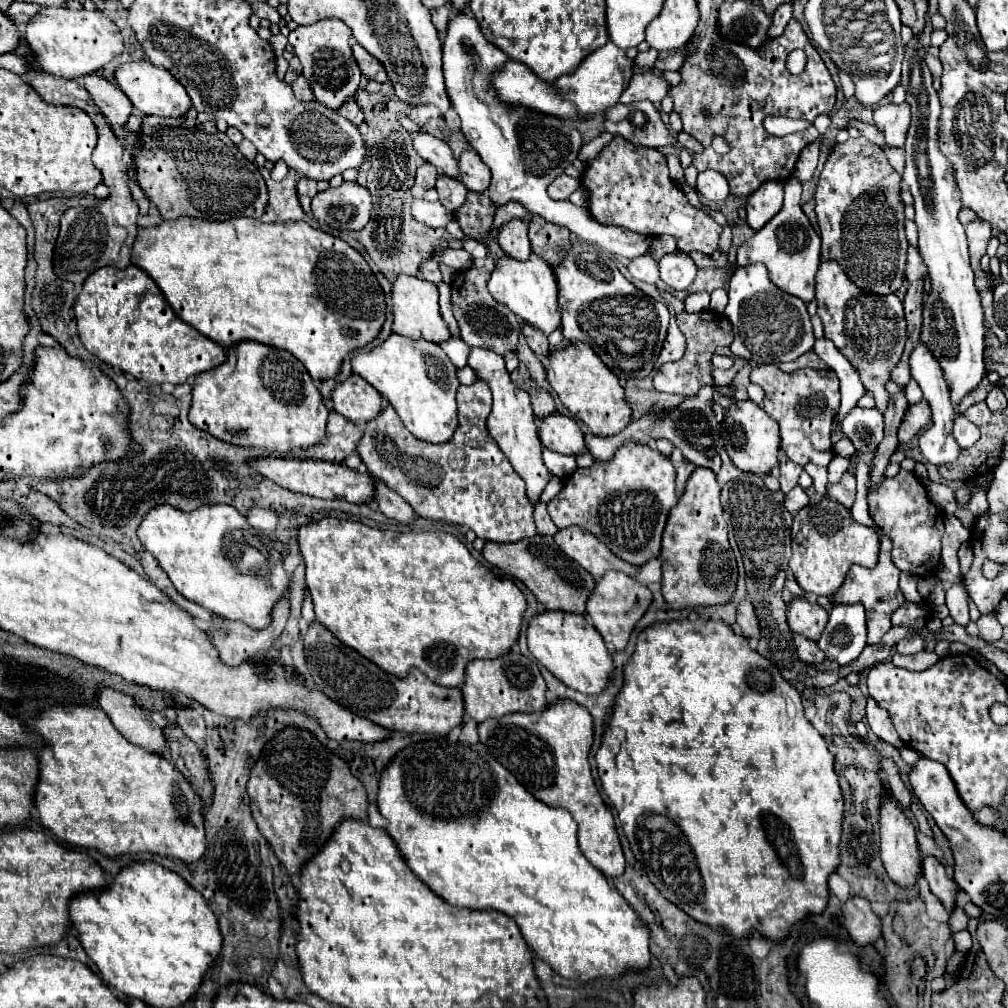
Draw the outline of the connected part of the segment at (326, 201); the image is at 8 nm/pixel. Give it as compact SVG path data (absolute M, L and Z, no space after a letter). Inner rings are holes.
M356 182L318 192L310 206L316 220L338 230L362 230L372 214L370 192Z

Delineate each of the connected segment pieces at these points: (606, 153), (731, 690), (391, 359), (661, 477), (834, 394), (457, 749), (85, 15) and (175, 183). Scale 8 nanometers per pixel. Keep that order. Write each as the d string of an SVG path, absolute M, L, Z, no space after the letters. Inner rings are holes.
M614 136L614 140L600 150L600 156L586 162L582 184L590 194L588 210L600 224L622 226L648 236L672 234L682 252L700 250L712 256L718 246L722 226L702 210L688 204L686 194L668 174L664 154L656 148L636 146L622 136Z
M684 620L646 628L638 636L634 656L624 666L624 678L624 688L616 698L612 718L596 754L596 764L602 790L618 810L622 830L634 856L644 864L650 882L664 894L666 900L696 922L712 928L724 928L738 938L750 938L752 932L758 932L762 938L782 942L790 936L790 928L798 920L810 914L822 914L830 900L828 876L840 866L844 796L834 772L834 756L830 754L820 732L804 718L800 692L782 678L780 670L776 670L772 662L766 662L766 658L754 652L744 636L738 636L720 620Z
M392 334L384 344L368 354L358 354L352 360L352 368L358 376L370 382L402 418L404 426L420 440L430 444L448 442L458 426L456 390L460 386L456 378L456 366L444 354L440 346L426 340L402 338Z
M622 446L618 454L610 462L594 462L592 468L582 470L578 468L564 484L564 490L556 494L548 502L548 512L558 524L558 528L568 526L582 526L590 530L600 542L604 542L618 558L640 564L656 558L656 546L662 542L662 530L666 526L666 518L670 508L678 504L676 486L674 486L674 466L668 458L664 458L658 450L652 450L648 446Z
M776 364L754 368L750 382L764 390L762 408L780 424L782 452L798 464L818 464L828 466L832 460L830 426L840 408L840 382L832 370L802 368L792 374L782 372Z
M430 738L424 742L414 744L408 750L402 750L392 764L384 770L380 778L380 790L378 790L378 810L380 814L388 820L388 834L394 838L396 846L400 848L402 856L406 858L406 864L410 870L434 892L438 894L444 902L450 906L460 906L460 908L470 908L470 910L498 910L504 912L506 916L514 918L516 924L520 926L520 932L528 946L536 952L538 958L542 958L556 974L578 980L578 982L590 982L598 978L620 978L628 970L646 970L652 966L652 954L650 954L650 930L640 922L638 914L630 908L630 904L622 898L622 894L614 888L610 888L608 878L598 872L586 856L578 848L578 826L574 818L568 814L568 810L558 810L550 808L544 802L538 802L530 792L524 790L522 784L490 754L482 744L464 744L456 742L450 744L446 738Z
M42 8L26 28L26 42L30 44L38 66L60 78L82 78L102 70L124 50L122 32L102 12L70 10L70 8Z
M144 116L140 134L144 140L144 150L136 156L134 162L136 178L150 202L158 206L164 220L174 220L182 216L194 216L202 220L230 220L240 216L260 218L264 214L268 206L268 190L258 166L246 160L226 134L218 132L214 120L204 120L204 130L200 130L196 126L190 126L186 118Z

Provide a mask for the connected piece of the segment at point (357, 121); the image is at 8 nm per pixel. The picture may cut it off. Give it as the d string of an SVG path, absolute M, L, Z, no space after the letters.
M350 98L350 100L346 100L346 104L338 110L338 114L340 116L344 116L346 120L350 120L354 126L360 126L362 122L364 122L364 116L362 116L362 110L358 108L358 104Z

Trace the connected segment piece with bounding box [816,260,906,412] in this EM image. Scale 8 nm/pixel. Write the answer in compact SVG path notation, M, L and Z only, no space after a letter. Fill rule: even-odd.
M822 260L816 274L816 302L818 316L824 324L824 338L832 340L834 346L848 358L848 362L860 374L866 392L874 396L876 408L884 412L890 400L884 386L890 380L892 368L900 362L906 344L906 320L900 298L896 294L868 294L854 286L854 282L842 274L842 268L836 262Z

